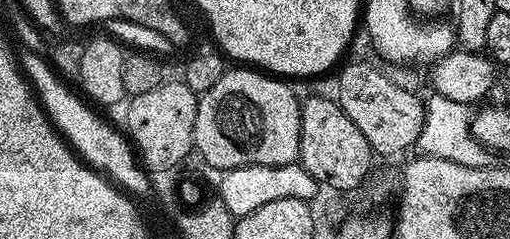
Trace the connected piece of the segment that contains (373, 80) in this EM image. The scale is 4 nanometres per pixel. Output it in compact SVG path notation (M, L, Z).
M353 61L350 65L340 66L341 74L337 77L337 94L335 100L341 106L341 110L359 127L363 139L373 149L378 158L393 157L396 153L405 153L408 149L412 150L417 144L419 135L425 126L425 101L417 98L409 89L404 89L401 85L389 81L385 73L380 73L373 65L368 65L365 61Z

